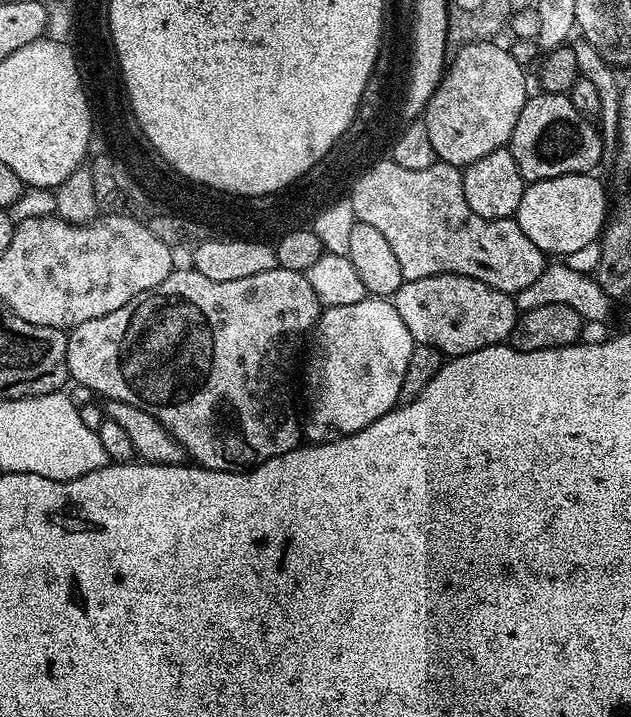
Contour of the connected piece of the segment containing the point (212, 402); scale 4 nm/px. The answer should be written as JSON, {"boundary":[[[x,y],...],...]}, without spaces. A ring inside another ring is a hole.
{"boundary":[[[279,266],[270,270],[262,270],[262,274],[253,274],[250,278],[238,278],[234,282],[214,282],[214,278],[206,278],[206,274],[195,270],[180,272],[174,270],[158,286],[130,298],[126,306],[106,314],[102,318],[90,318],[90,322],[82,322],[77,328],[67,333],[66,366],[69,377],[75,383],[88,386],[97,397],[104,396],[105,401],[117,400],[130,402],[130,406],[138,406],[138,410],[146,410],[168,433],[179,442],[185,453],[192,456],[201,468],[213,468],[215,472],[234,472],[247,470],[255,465],[264,464],[270,458],[281,456],[297,447],[302,440],[302,424],[296,421],[296,412],[292,409],[292,400],[288,397],[288,388],[284,383],[288,380],[288,372],[284,367],[288,364],[288,355],[296,344],[296,339],[305,332],[313,331],[320,319],[322,303],[310,286],[305,273],[286,270]]]}

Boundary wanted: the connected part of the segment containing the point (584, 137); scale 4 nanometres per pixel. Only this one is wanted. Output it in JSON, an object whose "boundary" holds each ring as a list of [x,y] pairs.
{"boundary":[[[554,92],[539,95],[529,95],[522,106],[510,141],[514,162],[518,162],[518,170],[525,181],[591,173],[604,152],[601,129],[589,117],[583,116],[567,95]]]}

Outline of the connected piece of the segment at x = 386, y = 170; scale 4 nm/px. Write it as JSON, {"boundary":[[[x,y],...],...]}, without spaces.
{"boundary":[[[378,162],[371,165],[371,167],[374,169],[374,174],[380,178],[380,182],[378,182],[380,198],[374,198],[374,202],[382,200],[382,230],[378,231],[384,235],[386,243],[394,249],[394,254],[398,258],[398,266],[401,268],[405,280],[430,278],[431,276],[441,276],[442,274],[469,276],[494,290],[509,294],[526,290],[526,286],[530,286],[530,282],[538,282],[538,278],[546,267],[546,254],[542,250],[538,250],[538,246],[534,246],[534,242],[530,242],[530,238],[526,238],[526,234],[522,234],[522,230],[516,225],[515,219],[487,220],[478,214],[474,214],[474,210],[470,210],[470,205],[466,203],[466,194],[462,190],[461,169],[455,168],[453,164],[441,164],[439,162],[426,166],[426,170],[405,170],[403,166],[398,166],[394,162]]]}

